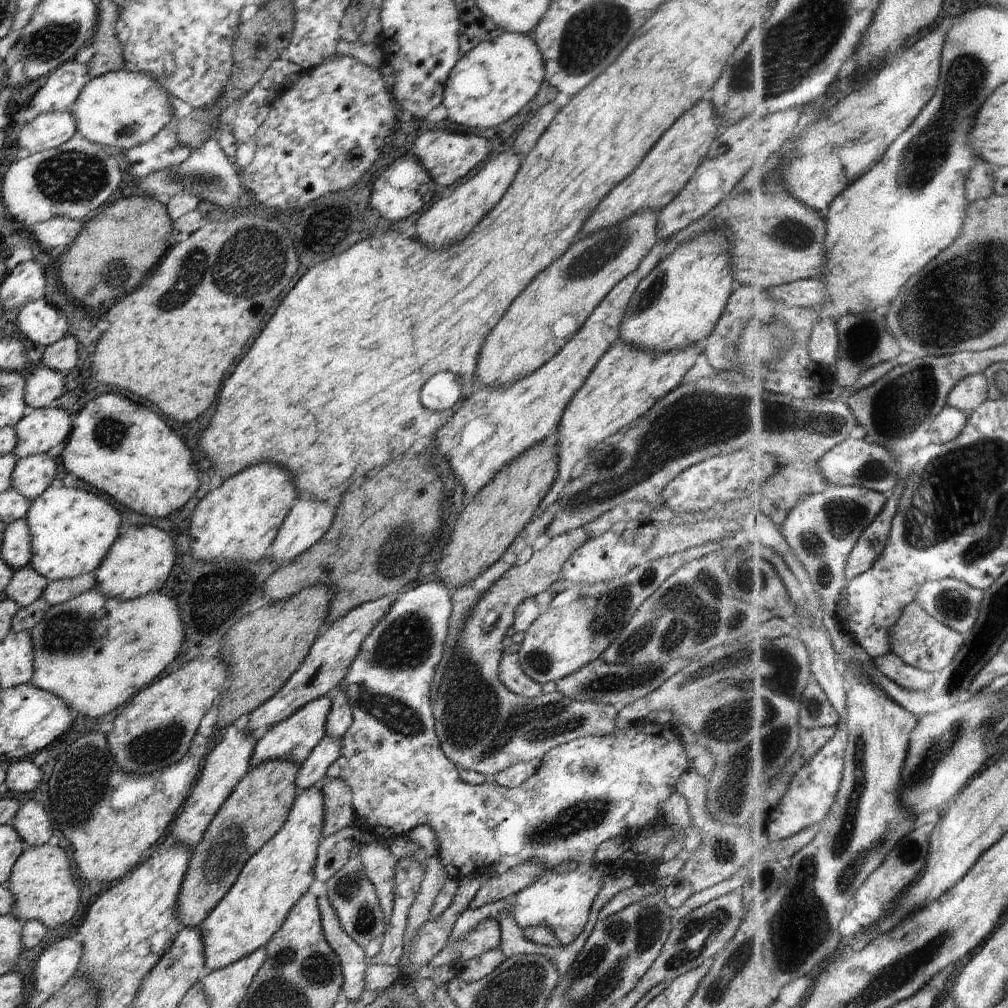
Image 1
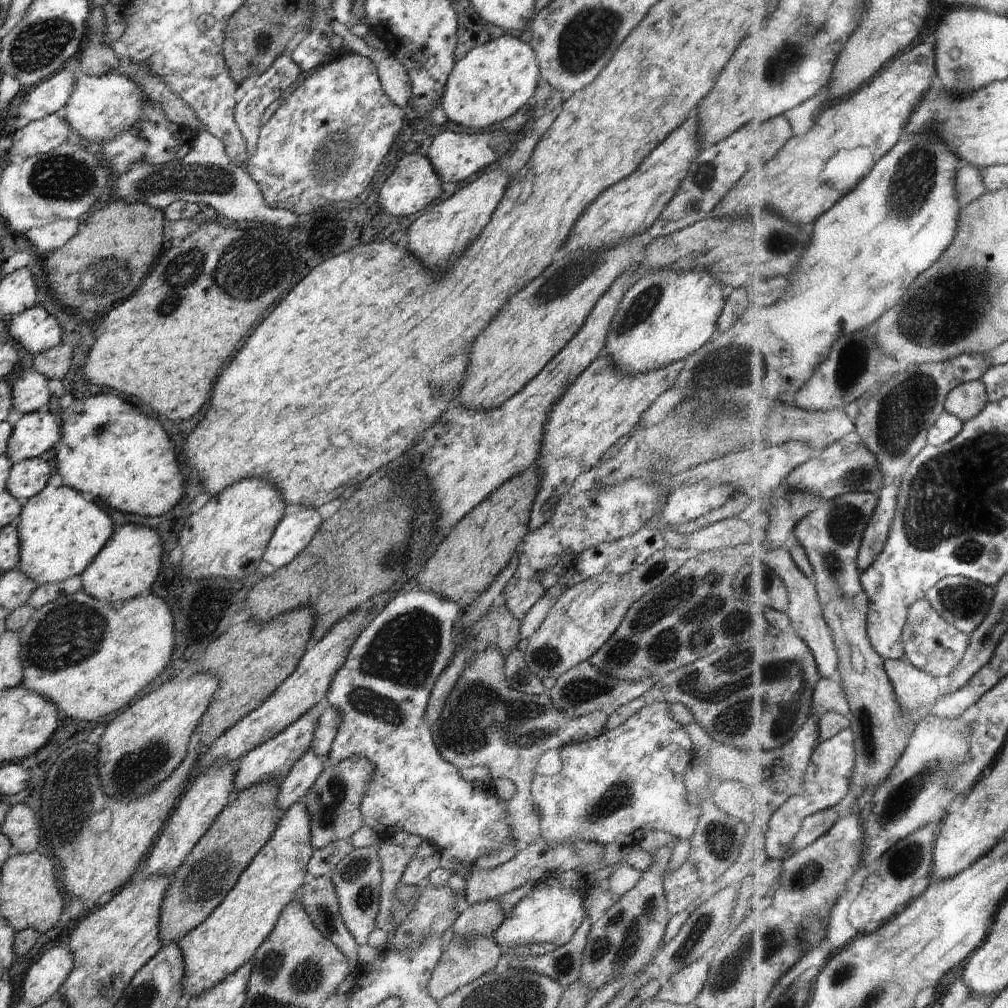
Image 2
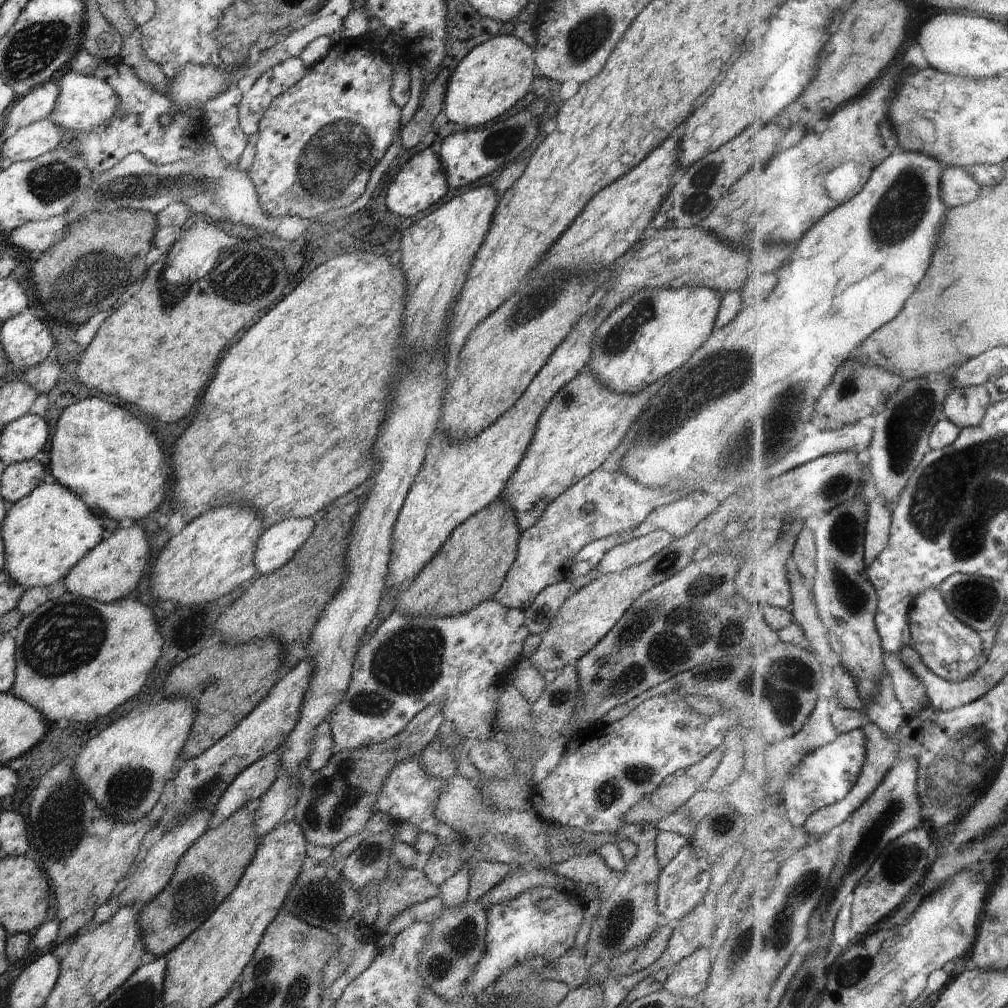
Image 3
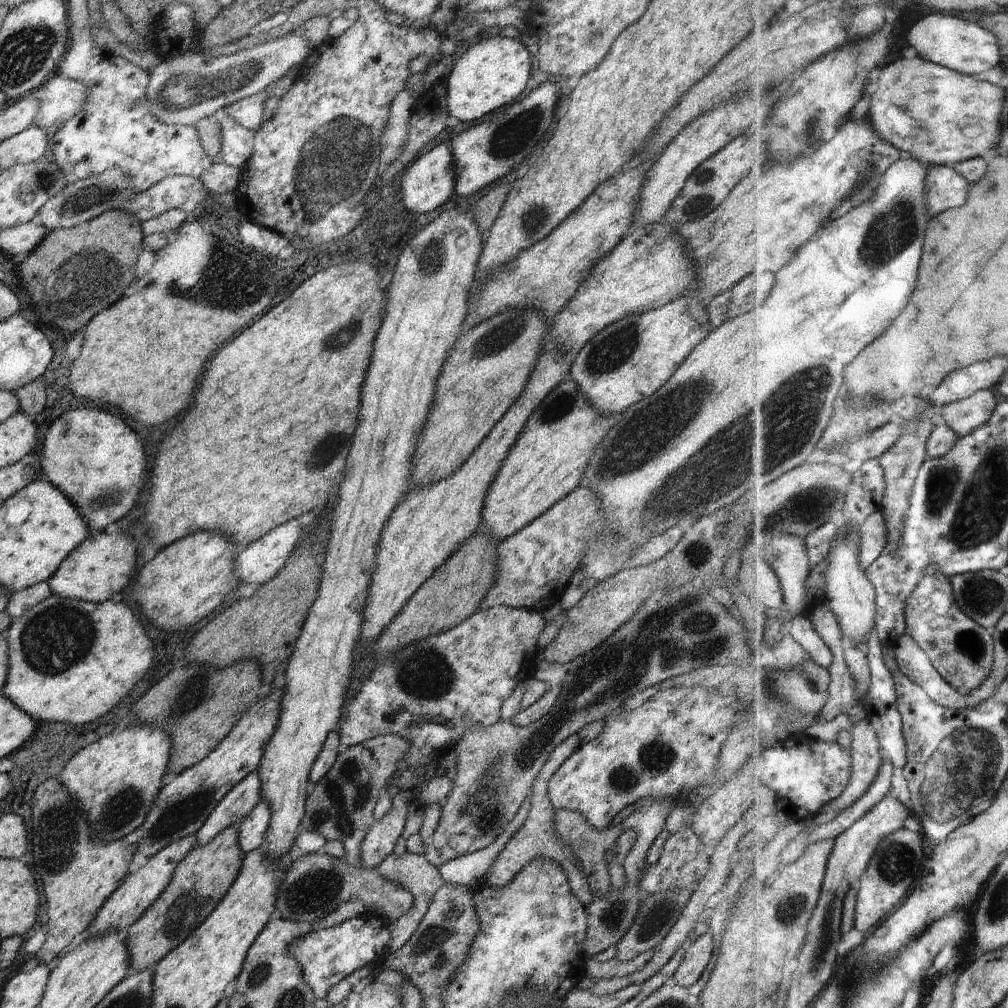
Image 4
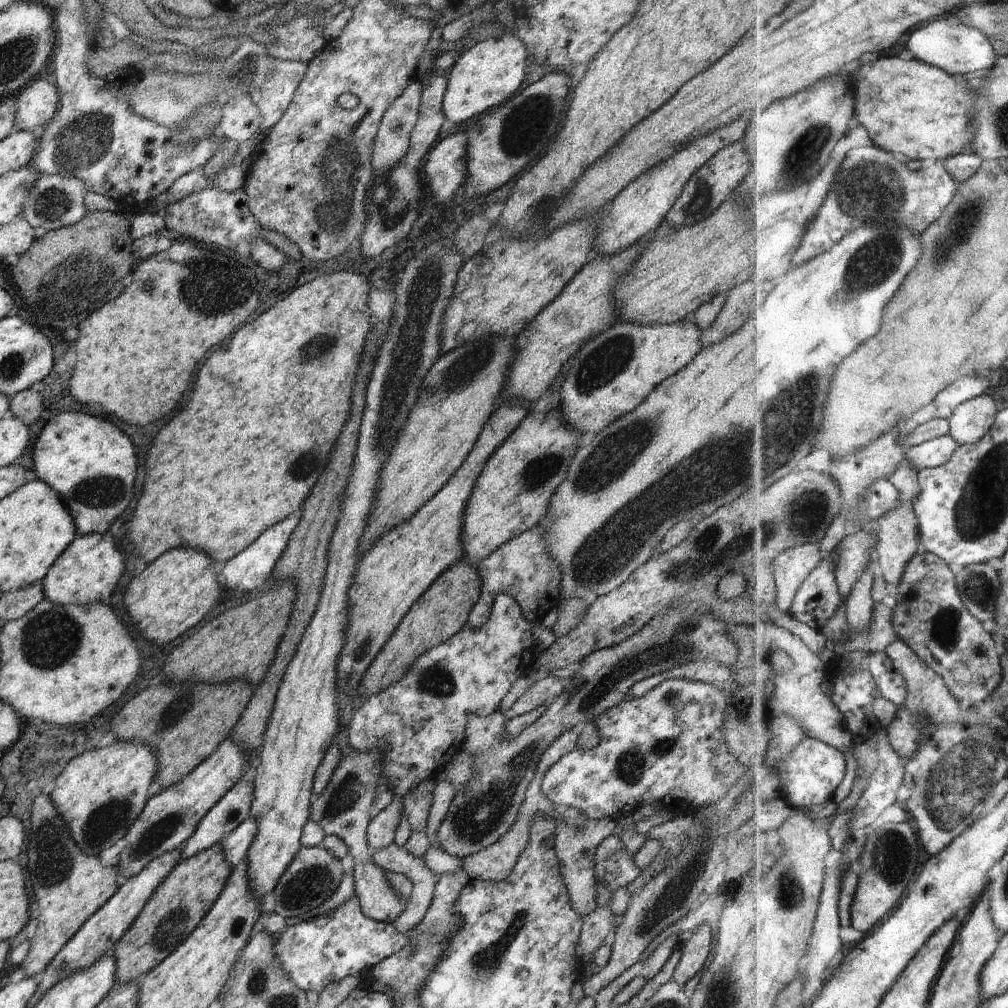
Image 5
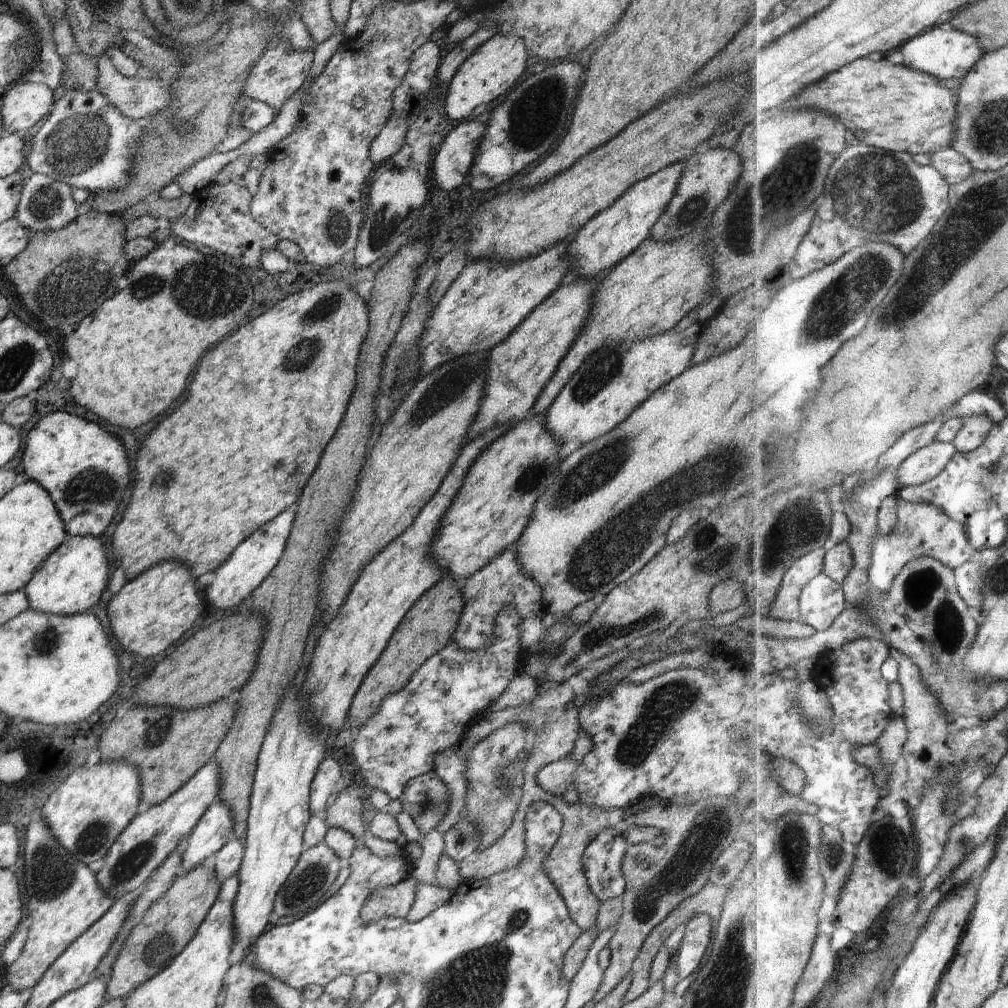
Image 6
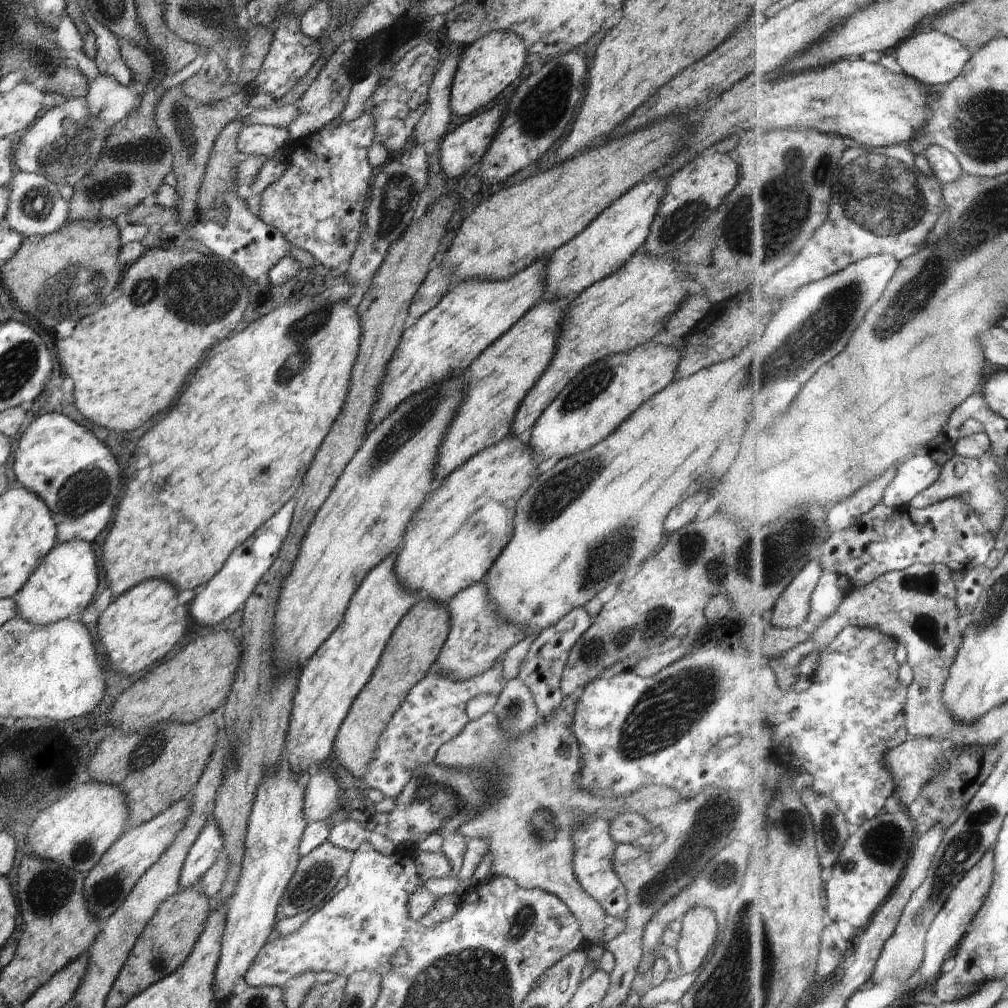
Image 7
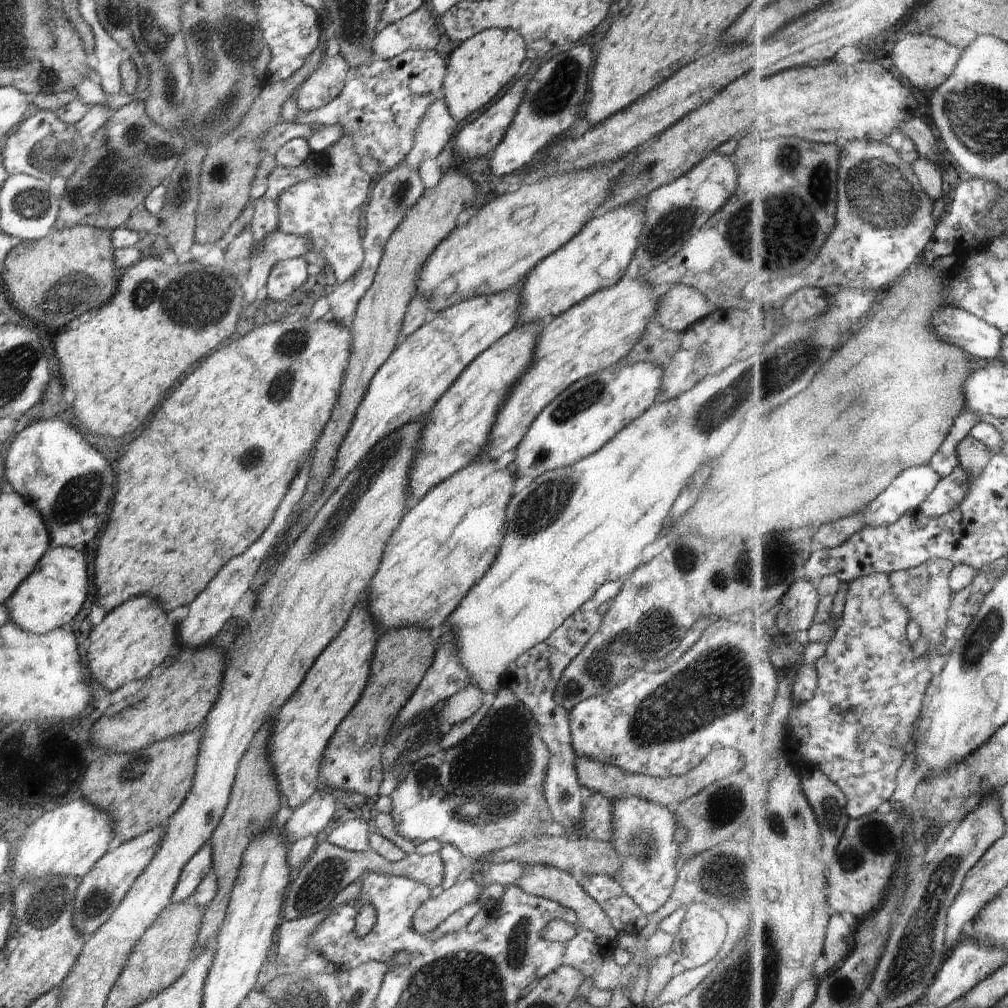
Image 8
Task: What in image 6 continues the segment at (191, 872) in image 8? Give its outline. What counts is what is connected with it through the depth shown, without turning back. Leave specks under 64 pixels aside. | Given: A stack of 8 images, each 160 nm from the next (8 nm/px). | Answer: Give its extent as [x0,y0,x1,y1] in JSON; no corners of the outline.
[181,802,234,872]

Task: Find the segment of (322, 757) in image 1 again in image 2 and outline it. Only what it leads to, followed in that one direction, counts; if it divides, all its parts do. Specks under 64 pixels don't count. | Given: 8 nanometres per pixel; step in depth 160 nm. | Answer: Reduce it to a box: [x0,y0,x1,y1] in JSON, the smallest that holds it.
[276,749,326,813]

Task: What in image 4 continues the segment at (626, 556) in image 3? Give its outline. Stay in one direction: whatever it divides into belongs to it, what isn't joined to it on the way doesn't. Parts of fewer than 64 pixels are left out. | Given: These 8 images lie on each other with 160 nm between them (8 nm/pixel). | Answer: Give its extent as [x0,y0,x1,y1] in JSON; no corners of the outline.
[628,524,682,567]

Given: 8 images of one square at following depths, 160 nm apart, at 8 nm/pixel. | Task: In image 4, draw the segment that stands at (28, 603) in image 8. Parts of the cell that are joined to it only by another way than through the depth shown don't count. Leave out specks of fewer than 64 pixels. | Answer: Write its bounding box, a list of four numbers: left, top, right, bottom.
[47,531,136,603]

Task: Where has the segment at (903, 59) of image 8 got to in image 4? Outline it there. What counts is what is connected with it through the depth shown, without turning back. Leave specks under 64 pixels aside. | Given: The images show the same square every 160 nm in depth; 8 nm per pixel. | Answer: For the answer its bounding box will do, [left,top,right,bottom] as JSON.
[909,14,1004,76]

